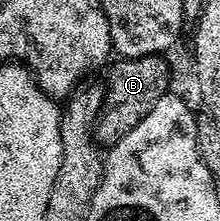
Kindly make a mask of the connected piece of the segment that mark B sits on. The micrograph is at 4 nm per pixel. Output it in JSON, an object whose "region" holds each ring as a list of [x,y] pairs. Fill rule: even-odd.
{"region":[[[147,55],[146,57],[134,57],[126,59],[117,58],[107,68],[108,83],[104,87],[104,100],[94,124],[94,138],[101,148],[107,149],[130,133],[138,121],[169,90],[168,62],[164,55]]]}

